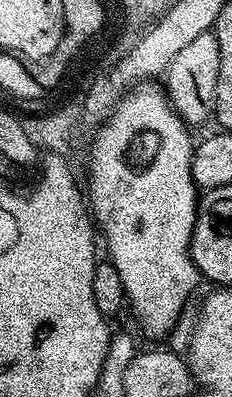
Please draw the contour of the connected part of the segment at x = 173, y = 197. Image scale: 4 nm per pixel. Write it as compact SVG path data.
M152 83L147 88L138 88L138 93L134 97L129 97L128 103L122 104L119 113L114 113L114 122L112 127L100 130L98 137L98 146L96 152L88 158L90 165L90 195L88 191L88 209L92 214L93 224L97 232L106 240L106 253L110 264L116 267L117 274L120 275L120 283L124 283L124 291L128 302L128 309L134 312L134 317L138 320L138 325L150 337L166 337L174 329L174 324L178 321L178 316L182 313L182 308L186 305L186 300L194 293L194 288L200 282L200 274L196 263L190 254L190 244L192 243L192 231L196 223L198 214L198 198L200 190L195 185L190 174L190 164L194 154L195 142L190 141L191 130L185 121L179 117L178 113L170 106L170 98L166 96L166 90L161 84Z

